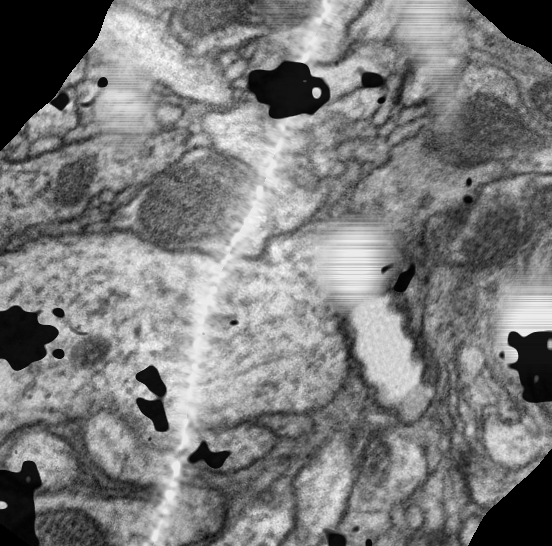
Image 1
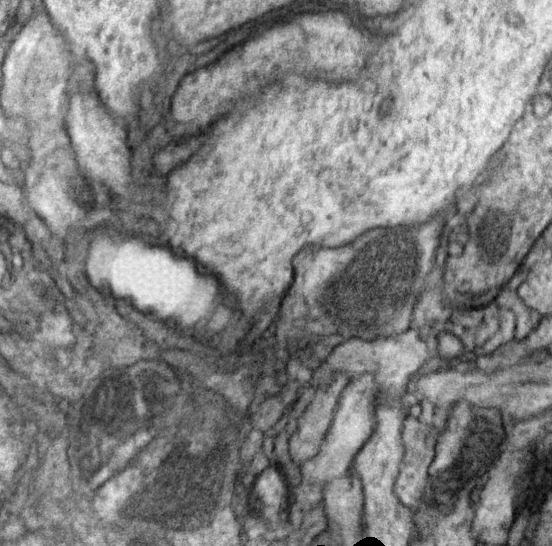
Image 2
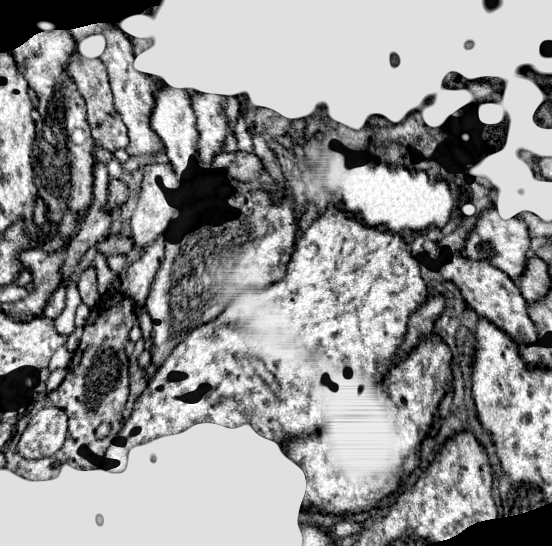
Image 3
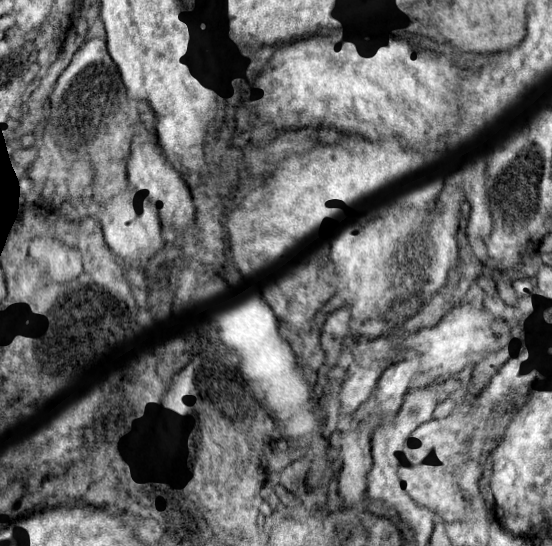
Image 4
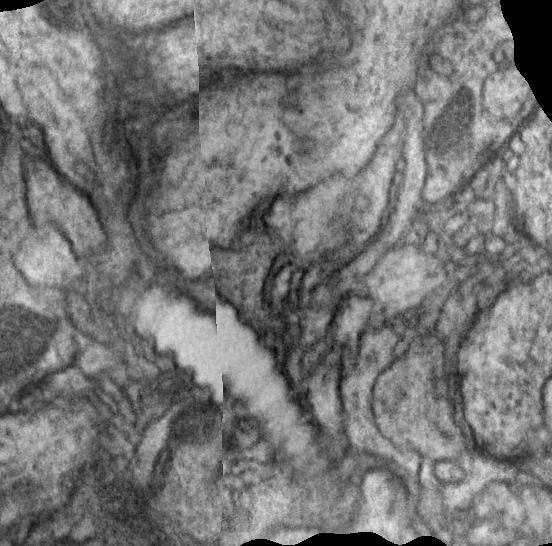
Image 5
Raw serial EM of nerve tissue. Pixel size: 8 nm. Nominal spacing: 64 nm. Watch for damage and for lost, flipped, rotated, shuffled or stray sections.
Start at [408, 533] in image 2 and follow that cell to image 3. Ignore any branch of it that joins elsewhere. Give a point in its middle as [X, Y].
[133, 95]

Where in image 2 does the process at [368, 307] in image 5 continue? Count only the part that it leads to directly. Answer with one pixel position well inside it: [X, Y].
[353, 422]

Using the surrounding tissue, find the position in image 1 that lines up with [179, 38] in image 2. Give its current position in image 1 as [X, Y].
[207, 504]

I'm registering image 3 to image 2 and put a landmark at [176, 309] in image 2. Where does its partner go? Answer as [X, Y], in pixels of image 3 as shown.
[391, 183]

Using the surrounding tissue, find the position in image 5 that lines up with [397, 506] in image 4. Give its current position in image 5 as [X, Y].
[382, 457]

